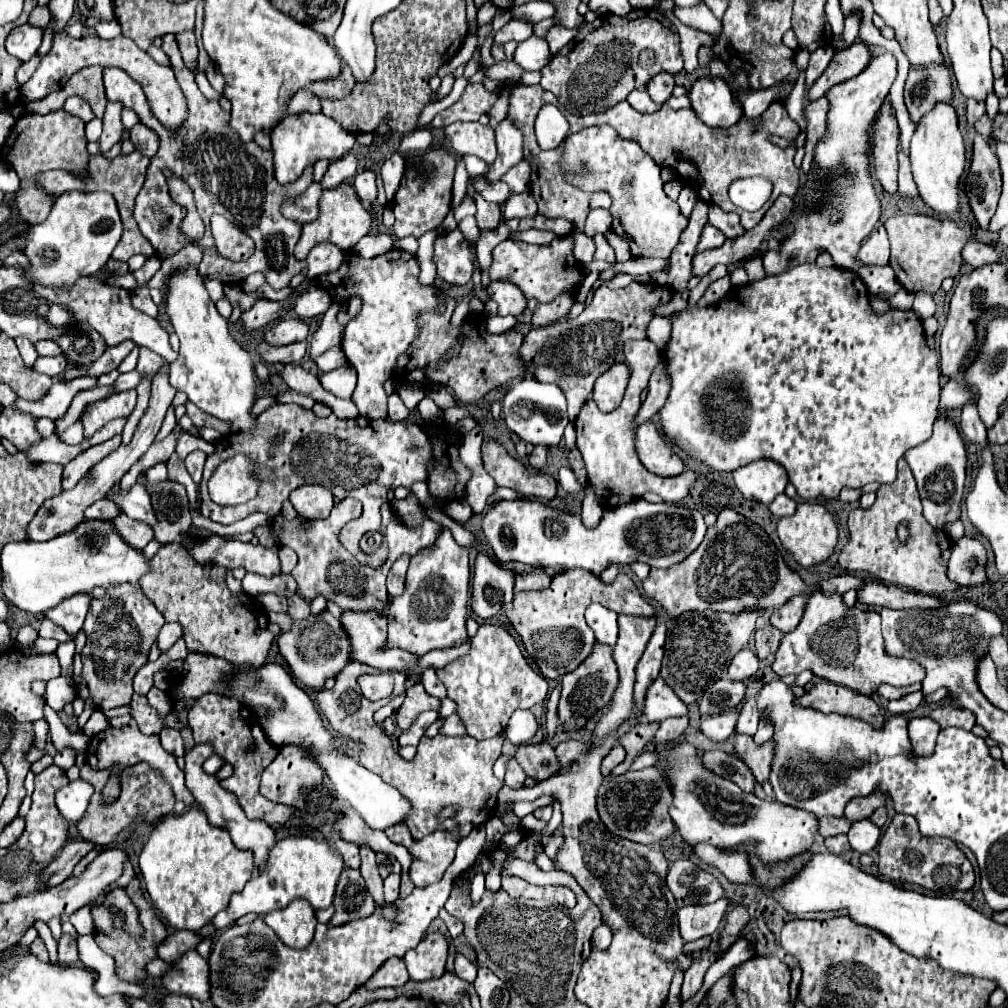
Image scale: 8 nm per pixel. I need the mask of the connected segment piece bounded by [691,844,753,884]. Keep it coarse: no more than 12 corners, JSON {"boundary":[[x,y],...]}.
{"boundary":[[711,846],[691,848],[731,882],[753,884],[745,850],[725,854]]}

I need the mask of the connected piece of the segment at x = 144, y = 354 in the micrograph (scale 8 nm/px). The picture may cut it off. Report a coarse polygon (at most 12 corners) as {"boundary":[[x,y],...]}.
{"boundary":[[141,348],[137,370],[145,374],[165,366],[165,358]]}

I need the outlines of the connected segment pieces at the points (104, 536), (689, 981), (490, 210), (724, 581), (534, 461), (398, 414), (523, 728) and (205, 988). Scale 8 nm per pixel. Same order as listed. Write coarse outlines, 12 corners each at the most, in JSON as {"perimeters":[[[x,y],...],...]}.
{"perimeters":[[[113,520],[9,542],[3,596],[41,614],[93,588],[139,584],[143,550]],[[697,952],[697,962],[685,972],[683,1002],[703,986],[711,966],[709,952]],[[473,186],[469,196],[477,206],[477,226],[495,230],[503,220],[501,208],[485,202]],[[731,508],[643,592],[669,616],[777,608],[861,586],[805,584],[759,524]],[[535,446],[529,464],[535,470],[543,470],[547,464],[545,446]],[[399,394],[389,400],[389,420],[401,422],[409,416]],[[517,710],[505,738],[519,746],[535,734],[533,712]],[[191,950],[163,976],[173,994],[211,1004],[209,962]]]}

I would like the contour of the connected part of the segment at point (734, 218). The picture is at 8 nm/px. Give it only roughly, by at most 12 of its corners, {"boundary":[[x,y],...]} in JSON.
{"boundary":[[709,206],[709,224],[717,226],[727,238],[745,232],[735,212]]}

